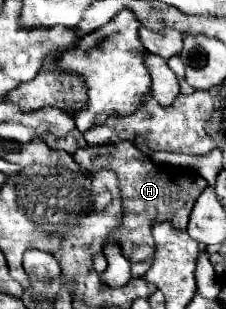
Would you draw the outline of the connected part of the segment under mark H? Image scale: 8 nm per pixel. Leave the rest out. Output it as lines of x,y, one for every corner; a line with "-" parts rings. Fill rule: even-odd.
127,140
79,148
73,154
73,158
83,170
113,168
117,172
119,190
121,190
123,208
125,208
119,246
121,246
123,256
131,262
153,262
155,244
153,244
153,238
151,238
151,220
155,222
168,221
175,228
186,229
192,211
191,208
193,208
196,198
201,194
201,190
207,186
207,182
191,169
177,167
176,177
173,170
169,172
166,169
167,167
159,168
157,164
151,162
149,156
139,152

